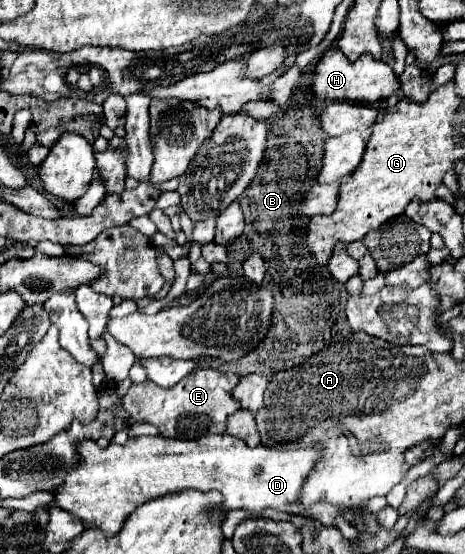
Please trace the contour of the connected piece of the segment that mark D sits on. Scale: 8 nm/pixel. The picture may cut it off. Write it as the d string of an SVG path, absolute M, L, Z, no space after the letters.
M211 435L211 437L201 437L193 441L183 441L183 439L167 439L167 437L139 437L135 441L127 441L125 445L115 445L109 443L109 447L99 447L91 439L83 439L77 445L77 467L71 471L63 485L59 485L53 493L55 499L49 505L55 505L59 509L65 509L73 513L75 517L93 523L97 529L105 533L105 537L113 537L119 533L123 527L125 519L143 503L163 497L173 491L181 489L199 489L199 491L221 491L223 495L223 509L243 509L249 513L261 513L267 509L275 511L287 511L293 515L303 515L303 517L313 517L321 521L323 525L333 525L333 519L337 515L347 513L349 509L339 509L335 505L315 505L315 509L307 509L305 505L299 503L299 489L305 483L307 473L315 467L315 461L319 457L317 447L303 447L303 449L271 449L271 447L247 447L245 441L239 441L239 437L231 435Z

